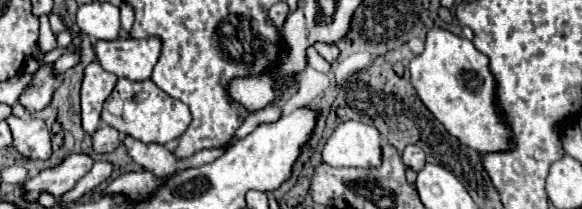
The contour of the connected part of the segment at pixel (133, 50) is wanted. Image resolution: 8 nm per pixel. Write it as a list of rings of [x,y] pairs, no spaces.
[[[114,39],[114,41],[96,41],[94,53],[100,59],[100,65],[114,73],[116,77],[126,77],[132,81],[142,81],[152,75],[156,59],[160,59],[160,39]]]

